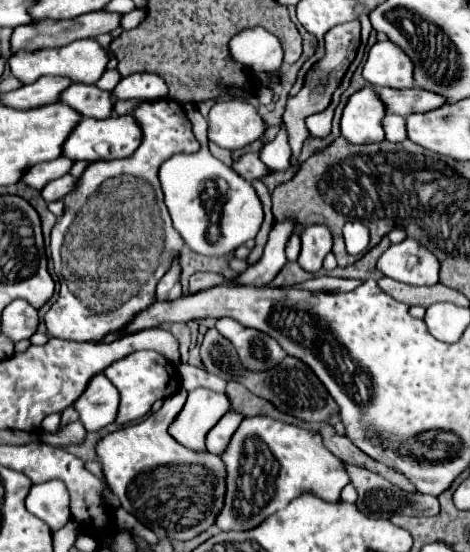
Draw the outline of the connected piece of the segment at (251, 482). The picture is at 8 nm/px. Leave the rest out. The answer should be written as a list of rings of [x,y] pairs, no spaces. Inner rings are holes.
[[[263,415],[245,417],[221,457],[227,467],[225,507],[215,521],[221,531],[257,527],[301,491],[313,491],[325,501],[339,501],[341,489],[351,481],[345,463],[323,445],[321,433]],[[255,495],[259,495],[259,503]]]

